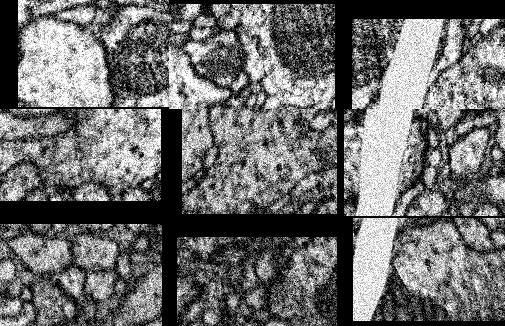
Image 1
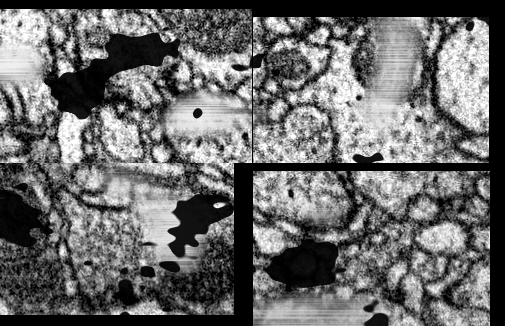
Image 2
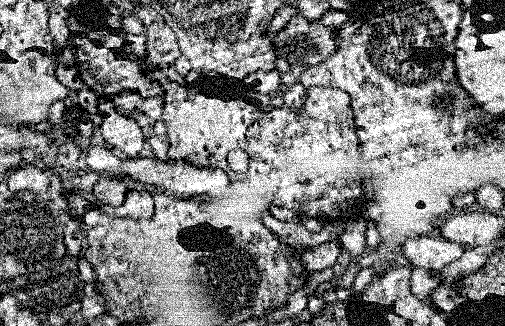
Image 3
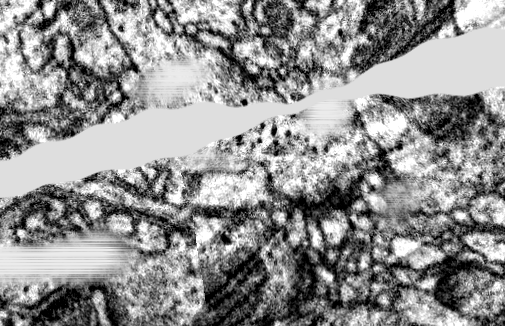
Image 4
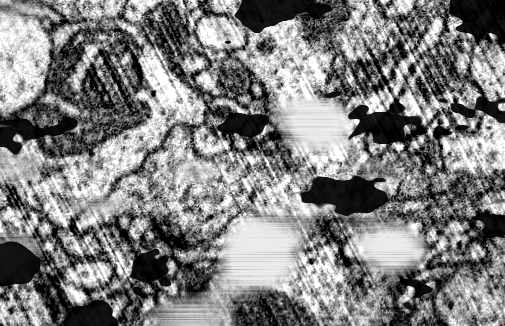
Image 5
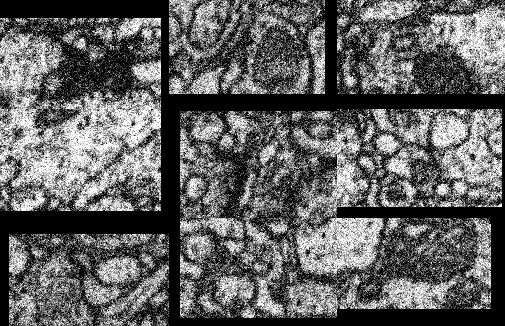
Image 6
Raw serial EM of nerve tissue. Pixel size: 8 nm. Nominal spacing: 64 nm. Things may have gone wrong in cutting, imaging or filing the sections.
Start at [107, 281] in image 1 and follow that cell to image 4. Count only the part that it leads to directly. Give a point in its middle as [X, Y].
[414, 254]

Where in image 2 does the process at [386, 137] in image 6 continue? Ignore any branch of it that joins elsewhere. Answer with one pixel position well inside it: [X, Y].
[319, 35]

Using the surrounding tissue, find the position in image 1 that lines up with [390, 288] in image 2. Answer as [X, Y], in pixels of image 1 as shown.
[145, 300]

